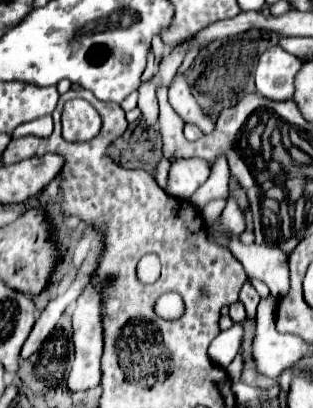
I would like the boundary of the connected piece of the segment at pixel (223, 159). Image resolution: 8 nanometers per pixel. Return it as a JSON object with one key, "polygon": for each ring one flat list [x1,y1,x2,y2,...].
{"polygon":[[221,153,217,157,217,161,213,163,211,177,207,179,207,183,203,187,197,189,197,193,189,201,195,207,203,209,209,201,225,199,227,195,229,195,229,163,227,163,227,155]]}

